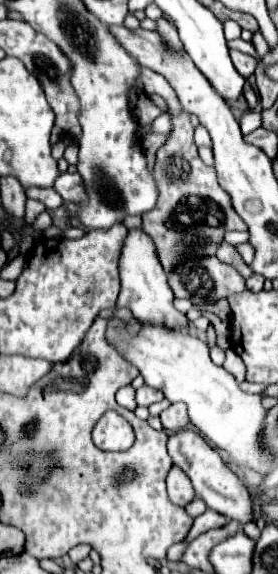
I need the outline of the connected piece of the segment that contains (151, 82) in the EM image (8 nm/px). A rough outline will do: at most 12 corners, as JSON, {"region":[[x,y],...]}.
{"region":[[141,69],[137,87],[159,95],[173,115],[182,106],[167,79],[151,69]]}

